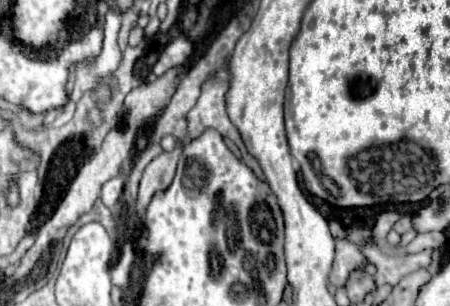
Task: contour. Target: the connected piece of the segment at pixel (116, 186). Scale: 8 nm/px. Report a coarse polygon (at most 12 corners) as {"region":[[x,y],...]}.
{"region":[[116,176],[102,186],[100,200],[114,208],[124,190],[124,178]]}

